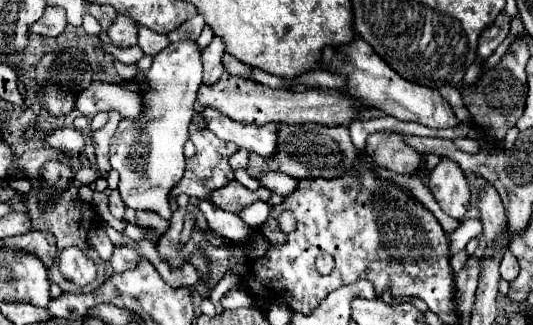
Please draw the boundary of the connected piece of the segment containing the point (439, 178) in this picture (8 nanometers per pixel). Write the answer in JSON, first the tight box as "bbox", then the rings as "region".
{"bbox":[428,159,470,221],"region":[[[442,159],[428,175],[428,189],[444,213],[460,221],[470,203],[470,189],[464,173],[452,159]]]}

